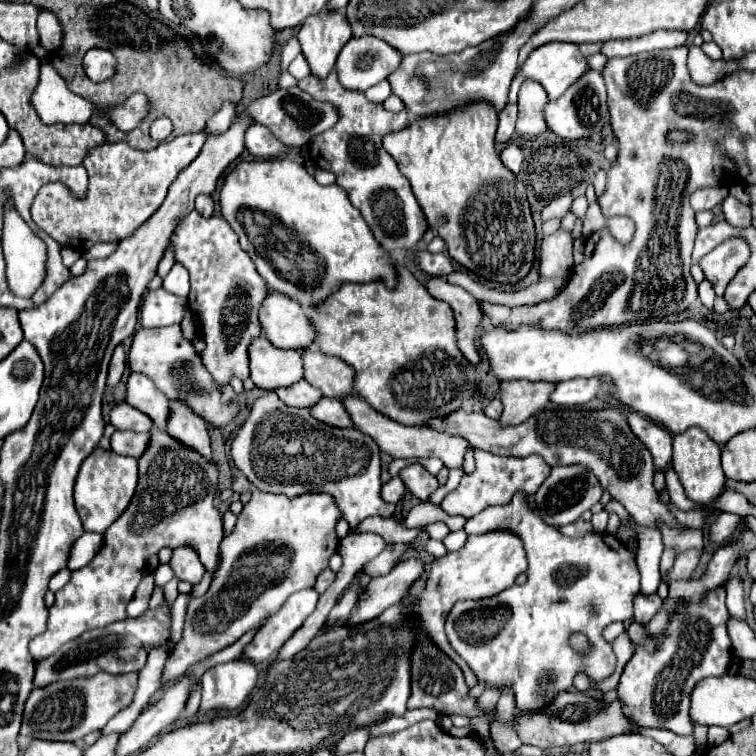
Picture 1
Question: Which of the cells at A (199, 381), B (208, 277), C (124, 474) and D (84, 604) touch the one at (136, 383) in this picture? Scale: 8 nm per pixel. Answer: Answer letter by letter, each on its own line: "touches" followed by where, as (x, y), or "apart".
A: touches (153, 382)
B: apart
C: apart
D: touches (159, 428)

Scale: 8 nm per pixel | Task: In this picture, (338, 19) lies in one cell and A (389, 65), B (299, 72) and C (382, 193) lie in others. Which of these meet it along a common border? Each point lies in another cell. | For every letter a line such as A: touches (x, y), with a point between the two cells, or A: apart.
A: touches (340, 51)
B: touches (307, 62)
C: touches (322, 79)

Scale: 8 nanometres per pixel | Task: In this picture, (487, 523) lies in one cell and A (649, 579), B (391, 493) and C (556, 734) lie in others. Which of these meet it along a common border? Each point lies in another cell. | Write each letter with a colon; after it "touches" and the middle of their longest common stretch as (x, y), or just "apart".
A: touches (638, 571)
B: apart
C: touches (547, 705)

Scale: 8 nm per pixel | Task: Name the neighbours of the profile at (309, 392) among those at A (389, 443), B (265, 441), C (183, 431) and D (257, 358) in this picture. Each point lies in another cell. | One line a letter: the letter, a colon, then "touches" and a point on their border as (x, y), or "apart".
A: apart
B: touches (286, 404)
C: apart
D: touches (288, 385)

